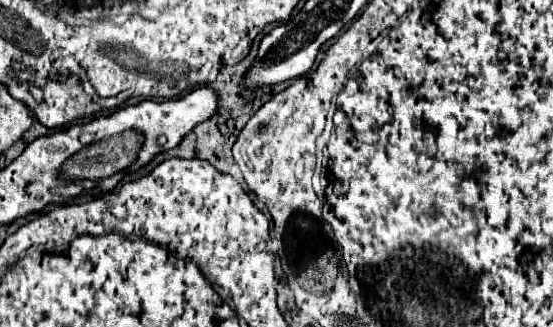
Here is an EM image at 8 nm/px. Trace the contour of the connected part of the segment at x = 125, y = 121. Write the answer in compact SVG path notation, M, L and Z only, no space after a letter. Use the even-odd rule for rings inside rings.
M202 86L202 88L196 88L192 90L190 94L178 98L178 100L164 100L164 102L154 102L154 100L144 100L136 106L128 106L128 108L120 108L116 110L112 116L96 116L92 122L88 122L88 132L92 132L92 140L98 142L100 138L108 138L110 134L120 134L124 130L130 130L130 128L136 128L140 130L146 140L144 140L144 146L140 148L140 156L136 160L136 171L140 170L142 166L146 166L156 154L160 152L166 152L166 150L172 150L176 148L182 138L198 124L210 120L216 110L218 110L218 94L216 90L212 90L210 86ZM158 136L166 136L168 142L164 146L158 146Z

